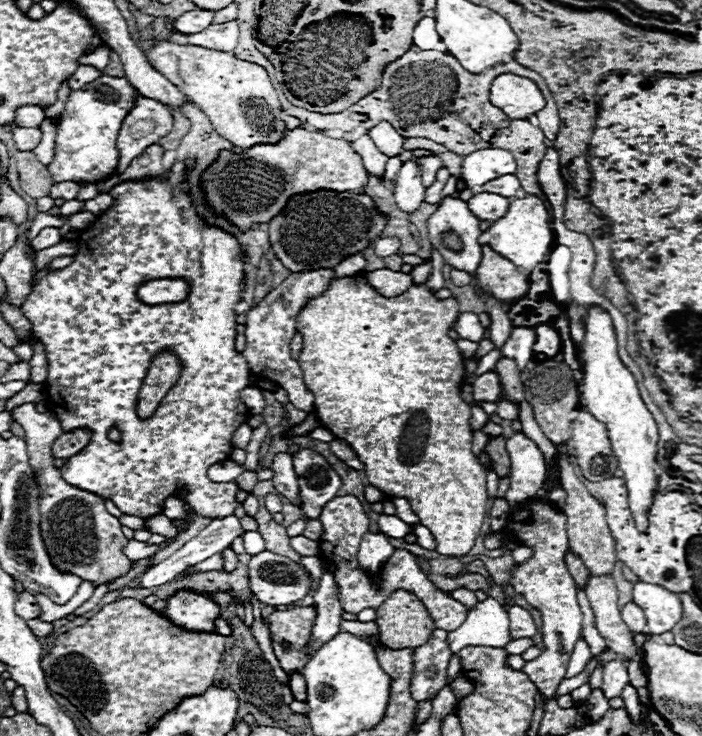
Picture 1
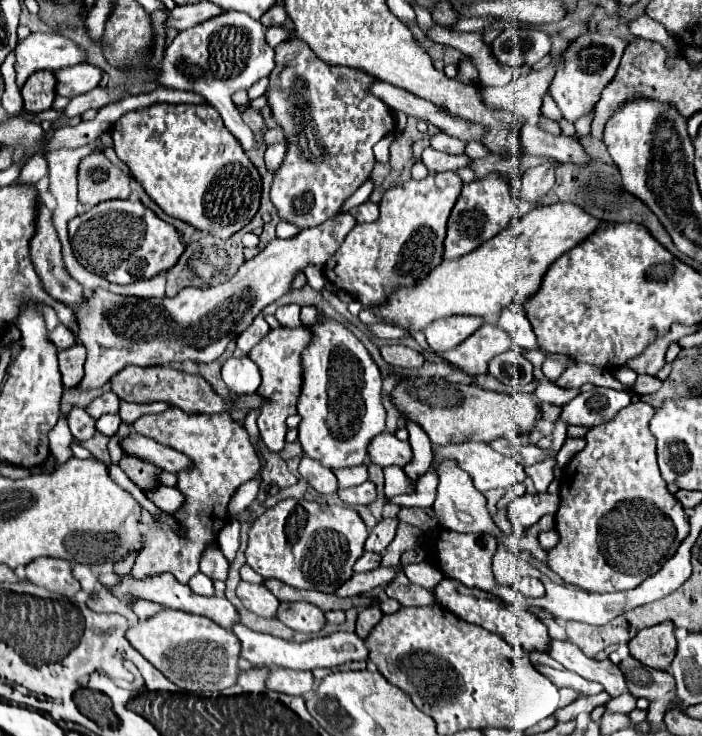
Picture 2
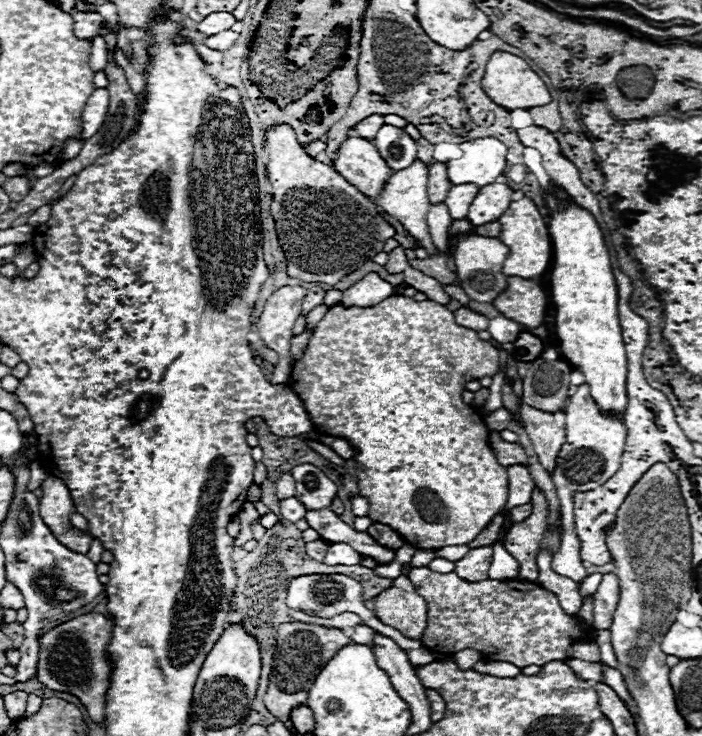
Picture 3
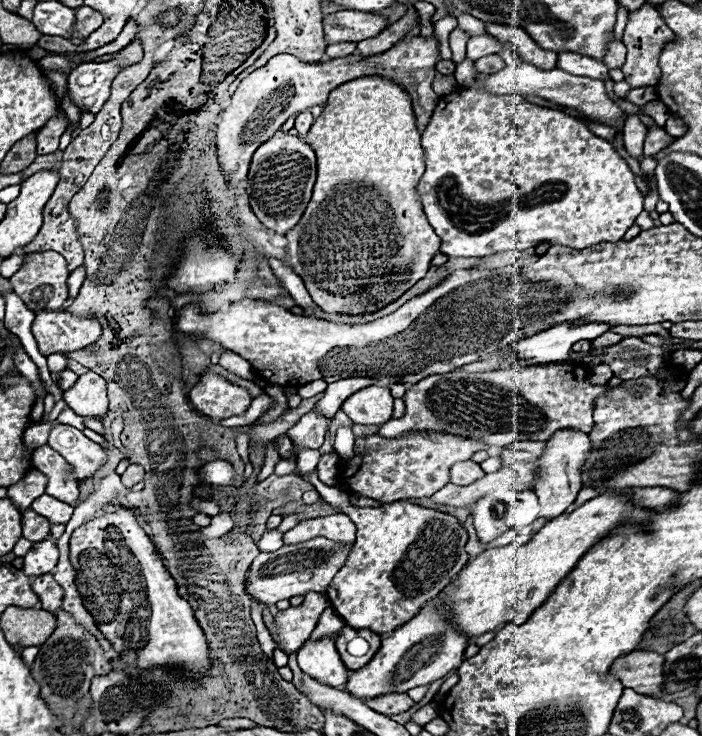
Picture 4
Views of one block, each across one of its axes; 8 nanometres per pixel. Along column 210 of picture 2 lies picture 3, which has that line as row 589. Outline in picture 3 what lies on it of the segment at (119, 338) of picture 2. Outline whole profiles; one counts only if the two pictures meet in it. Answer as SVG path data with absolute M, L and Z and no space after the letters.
M304 574L288 580L288 596L286 596L288 608L302 610L310 616L330 618L340 612L354 612L364 620L366 612L372 612L366 608L366 602L362 600L362 586L354 578L348 578L344 574Z

